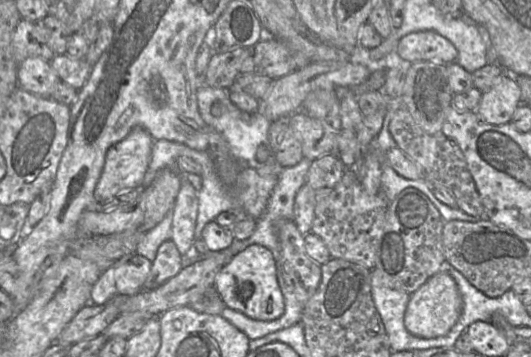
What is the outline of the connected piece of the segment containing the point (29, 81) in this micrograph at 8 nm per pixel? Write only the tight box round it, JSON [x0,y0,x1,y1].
[17,57,60,97]

